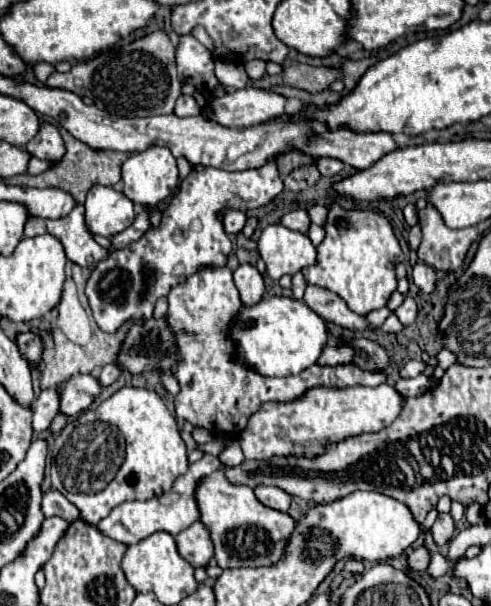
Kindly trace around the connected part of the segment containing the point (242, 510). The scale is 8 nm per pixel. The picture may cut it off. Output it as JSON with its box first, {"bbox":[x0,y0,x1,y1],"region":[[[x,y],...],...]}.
{"bbox":[195,469,295,569],"region":[[[223,469],[213,471],[199,481],[195,489],[195,501],[201,523],[209,529],[221,569],[273,565],[283,557],[283,549],[295,527],[295,519],[291,519],[287,513],[261,505],[251,487],[229,483]]]}

